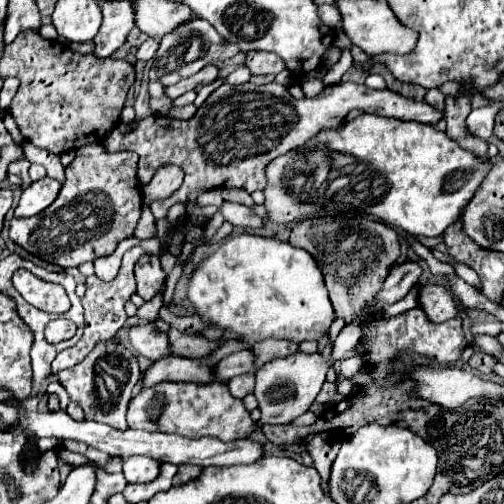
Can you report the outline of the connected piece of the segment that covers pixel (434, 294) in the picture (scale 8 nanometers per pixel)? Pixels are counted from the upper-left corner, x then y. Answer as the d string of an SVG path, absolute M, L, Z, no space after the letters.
M424 285L418 295L418 305L432 323L444 323L458 315L454 299L444 287L438 285Z

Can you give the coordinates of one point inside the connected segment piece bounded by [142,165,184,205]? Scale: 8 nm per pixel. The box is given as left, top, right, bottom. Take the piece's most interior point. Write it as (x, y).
(167, 179)

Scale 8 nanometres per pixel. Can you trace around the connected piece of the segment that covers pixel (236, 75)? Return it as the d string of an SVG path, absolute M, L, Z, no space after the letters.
M238 67L238 69L234 69L234 71L226 77L226 83L240 85L240 83L246 83L248 79L250 79L250 73L246 73L246 67Z

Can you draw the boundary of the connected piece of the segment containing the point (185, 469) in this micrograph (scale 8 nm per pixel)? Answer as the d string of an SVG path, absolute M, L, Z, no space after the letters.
M180 465L178 473L176 473L176 477L174 477L174 485L188 483L188 481L196 479L200 473L202 473L202 469L200 469L200 467L196 467L196 465Z

